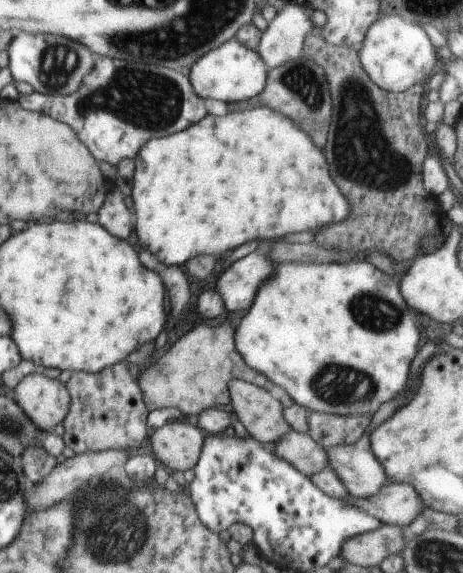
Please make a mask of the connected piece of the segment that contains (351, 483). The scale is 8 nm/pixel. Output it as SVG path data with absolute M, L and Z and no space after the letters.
M373 418L361 439L351 445L335 445L327 449L328 465L345 484L350 496L363 499L378 494L389 482L385 470L371 451L372 431L385 420Z

